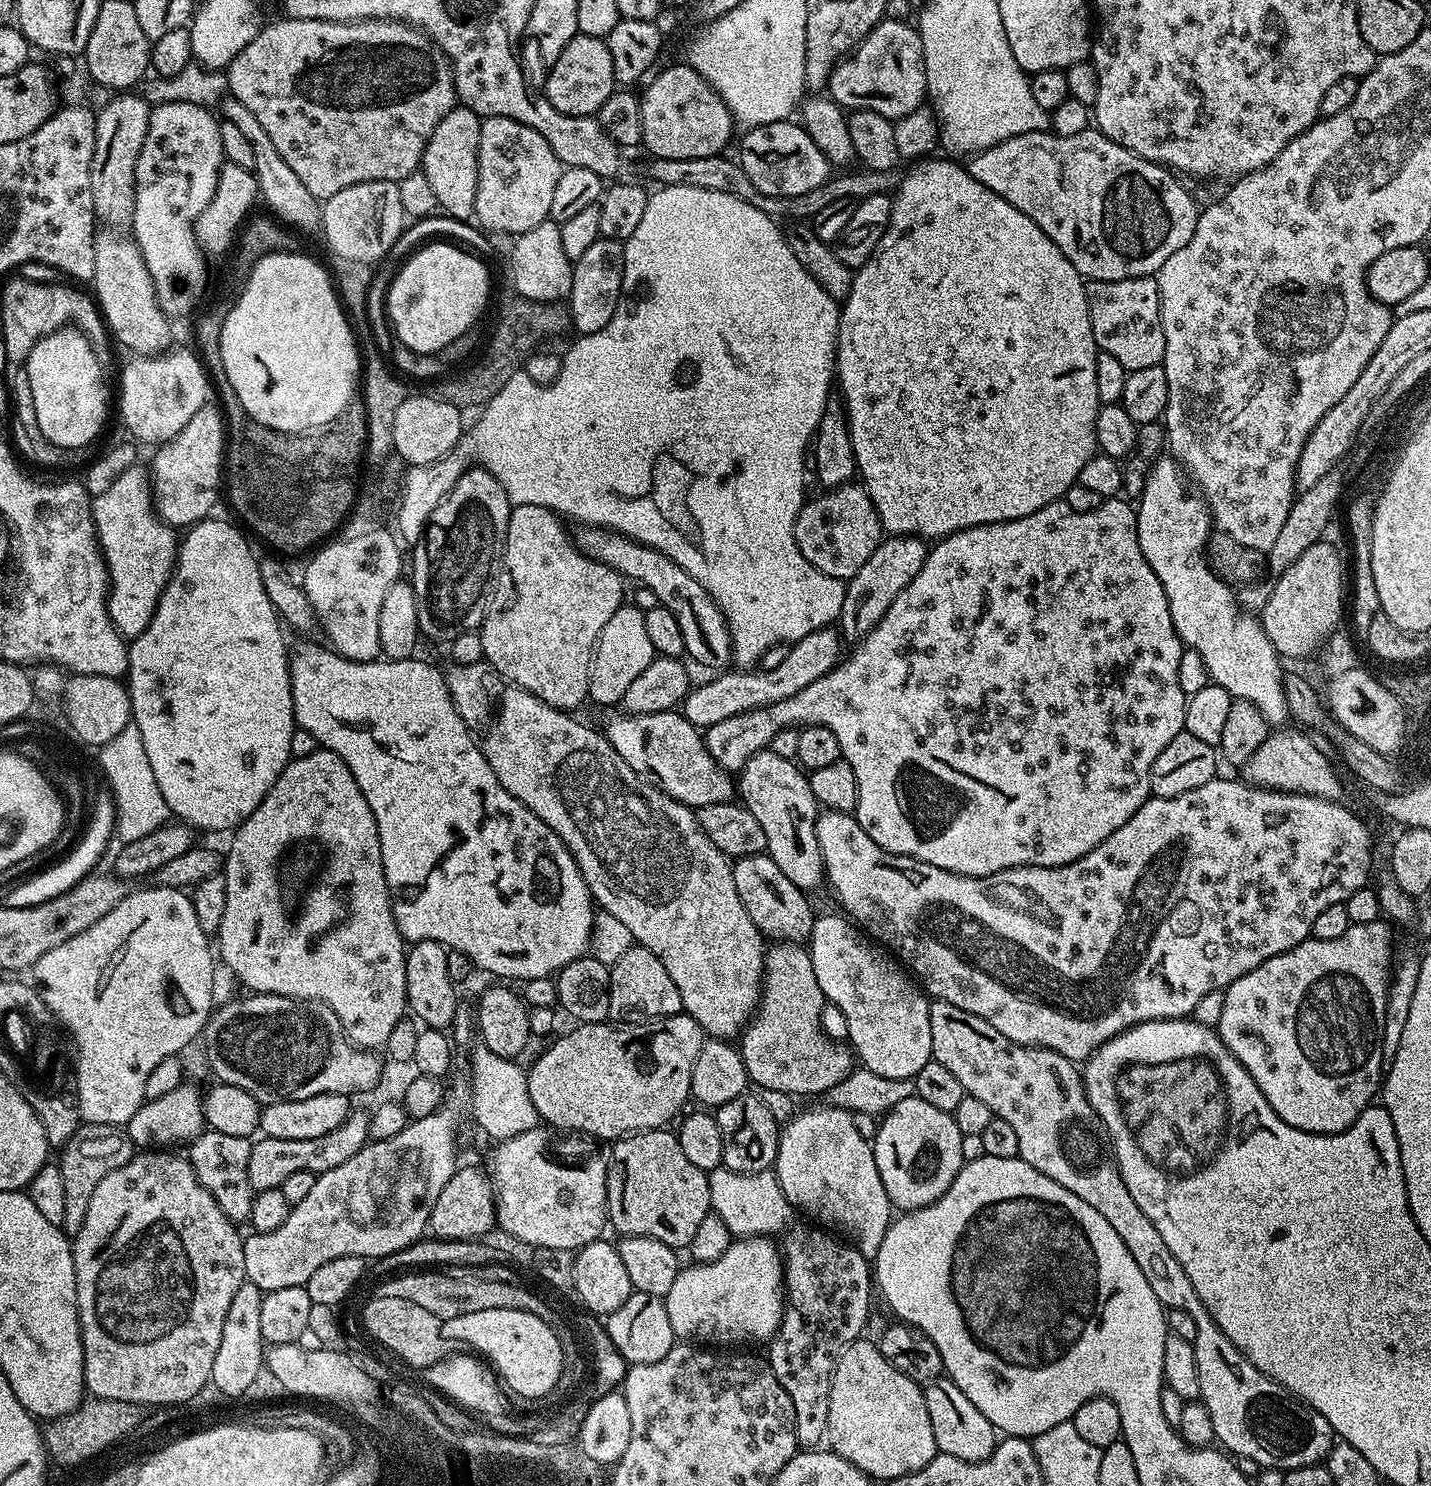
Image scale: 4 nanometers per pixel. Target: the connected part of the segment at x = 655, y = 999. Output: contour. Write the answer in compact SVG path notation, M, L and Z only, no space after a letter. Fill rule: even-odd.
M634 946L618 958L610 966L610 1010L609 1017L636 1016L632 1018L663 1018L678 1016L682 1012L682 998L678 994L678 986L670 974L666 974L666 966L650 950Z

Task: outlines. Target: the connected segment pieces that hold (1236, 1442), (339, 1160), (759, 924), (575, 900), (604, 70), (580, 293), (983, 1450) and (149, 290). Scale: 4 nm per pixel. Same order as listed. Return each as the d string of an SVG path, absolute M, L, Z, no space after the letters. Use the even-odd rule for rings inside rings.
M932 1000L928 1005L928 1013L930 1014L932 1059L946 1066L946 1070L950 1070L950 1074L954 1074L958 1082L962 1082L967 1095L986 1102L993 1116L1002 1118L1002 1122L1008 1123L1014 1129L1018 1137L1019 1159L1034 1166L1034 1170L1046 1174L1046 1178L1054 1178L1058 1186L1066 1186L1070 1194L1078 1194L1082 1202L1094 1206L1094 1210L1098 1210L1098 1214L1102 1214L1102 1218L1106 1218L1106 1222L1114 1226L1118 1238L1126 1242L1126 1250L1130 1250L1134 1262L1138 1262L1138 1270L1142 1270L1146 1282L1150 1282L1150 1290L1154 1290L1154 1298L1158 1298L1158 1302L1163 1304L1165 1309L1182 1310L1190 1314L1190 1318L1194 1318L1196 1336L1191 1340L1191 1344L1194 1361L1197 1363L1199 1399L1209 1412L1215 1439L1233 1457L1241 1461L1253 1460L1254 1463L1260 1464L1256 1466L1261 1469L1289 1470L1310 1467L1312 1464L1327 1461L1328 1451L1334 1443L1334 1433L1330 1422L1326 1422L1326 1418L1322 1418L1318 1410L1297 1400L1281 1384L1274 1383L1266 1374L1259 1372L1232 1345L1230 1338L1222 1334L1222 1330L1206 1310L1202 1298L1198 1298L1198 1290L1194 1290L1194 1282L1190 1282L1186 1270L1178 1266L1178 1258L1170 1254L1166 1242L1162 1242L1162 1236L1158 1234L1158 1230L1154 1230L1154 1224L1150 1222L1150 1218L1146 1218L1146 1214L1142 1214L1142 1210L1138 1210L1138 1204L1130 1198L1130 1192L1121 1182L1115 1165L1110 1163L1106 1156L1104 1161L1095 1138L1080 1125L1080 1119L1086 1114L1089 1115L1090 1109L1088 1100L1084 1097L1077 1065L1049 1048L1033 1048L1026 1044L1010 1042L1010 1038L998 1034L998 1030L994 1030L990 1022L974 1014L966 1014L966 1010L958 1010L958 1006L950 1006L950 1002Z
M349 1111L347 1118L342 1122L342 1126L338 1126L338 1130L330 1130L330 1134L322 1134L322 1138L270 1138L269 1136L264 1136L260 1138L260 1141L257 1139L250 1150L250 1168L248 1170L253 1193L280 1187L280 1185L286 1182L286 1178L290 1178L290 1174L296 1174L298 1170L306 1170L307 1172L319 1174L333 1170L336 1166L349 1161L370 1140L368 1117L369 1113L367 1111Z
M766 854L741 856L732 865L734 886L738 886L738 898L746 906L746 914L760 931L760 935L776 942L803 945L812 939L814 911L808 905L805 893Z
M300 644L290 656L288 679L290 695L294 698L294 714L299 731L314 734L317 745L338 754L346 766L350 766L350 774L354 774L354 782L362 790L366 802L370 802L370 810L378 826L378 838L382 850L382 866L386 874L386 886L392 899L392 913L396 925L405 941L439 940L451 951L466 954L469 965L480 969L489 977L505 976L505 981L523 982L551 977L570 962L589 951L588 943L594 940L594 901L586 882L582 878L582 870L578 870L576 859L562 842L562 838L542 818L538 818L518 798L509 794L498 782L494 770L490 770L490 762L484 756L484 749L473 733L462 722L456 707L448 697L448 687L444 681L444 672L424 660L409 658L407 660L348 660L337 654L331 647L320 644Z
M576 35L568 43L566 50L562 50L562 54L558 54L558 62L554 62L547 71L548 77L544 80L542 91L548 101L564 116L596 116L602 102L606 102L606 98L610 98L610 94L617 91L618 88L614 74L614 62L610 59L608 41L599 36Z
M599 239L594 246L586 249L582 258L575 260L572 266L572 289L566 297L566 308L571 315L571 327L582 336L589 336L610 318L614 318L614 310L618 306L622 274L624 273L624 245L619 239Z
M947 1378L929 1380L923 1385L926 1411L930 1414L930 1426L934 1430L937 1453L945 1452L954 1458L962 1458L973 1464L985 1460L998 1443L998 1429L988 1421L986 1414L958 1390L958 1386Z
M112 226L104 227L97 231L94 242L94 299L109 333L115 339L117 336L136 356L155 356L173 343L172 328L168 325L169 317L160 309L150 270L135 239L127 231L117 230Z

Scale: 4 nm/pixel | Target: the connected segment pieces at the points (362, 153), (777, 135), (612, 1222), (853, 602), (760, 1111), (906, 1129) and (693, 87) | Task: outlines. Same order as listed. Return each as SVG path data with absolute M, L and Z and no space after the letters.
M283 18L273 24L265 23L245 48L228 64L226 69L226 88L246 110L254 113L254 118L262 122L266 134L270 134L270 142L278 146L278 154L286 158L286 166L302 178L306 190L323 202L330 199L338 190L346 190L346 186L354 186L371 180L400 181L421 167L424 159L424 147L430 134L438 126L441 118L457 107L456 83L452 77L452 64L448 55L442 51L431 36L422 28L409 24L407 20L293 20Z
M791 119L759 124L757 128L747 129L743 135L744 137L740 140L738 163L745 171L750 182L763 195L795 197L806 194L807 191L820 186L830 177L830 171L828 171L830 170L830 163L826 158L826 154L822 154L822 150L818 150L818 146L814 146L814 138L810 138L810 134L806 134L806 130Z
M649 1130L633 1132L619 1137L611 1145L612 1156L608 1162L608 1219L607 1223L621 1237L645 1236L654 1238L666 1246L677 1250L687 1249L691 1238L697 1233L702 1220L710 1214L710 1186L708 1173L693 1166L686 1154L682 1154L682 1146L678 1142L676 1132L670 1130Z
M888 536L866 558L866 566L858 570L852 579L847 581L844 590L844 601L838 621L838 631L845 641L859 642L868 637L868 632L878 626L882 614L890 610L894 598L906 590L906 586L922 570L930 551L929 545L919 536Z
M745 1094L715 1109L718 1130L722 1134L722 1164L732 1172L761 1174L773 1167L780 1145L781 1125L776 1116L756 1096Z
M915 1094L884 1113L871 1146L893 1209L925 1208L946 1194L966 1163L962 1158L963 1137L951 1112L938 1110Z
M687 62L664 68L648 84L648 89L640 96L642 110L642 144L648 147L648 156L658 159L694 159L719 156L725 151L732 136L734 121L732 112L722 97L709 86Z

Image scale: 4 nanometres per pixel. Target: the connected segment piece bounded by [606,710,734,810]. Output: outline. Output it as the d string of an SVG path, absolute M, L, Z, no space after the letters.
M679 711L619 715L609 722L606 735L630 770L693 810L704 804L726 804L733 799L733 777L714 762L704 746L701 729L695 728Z

